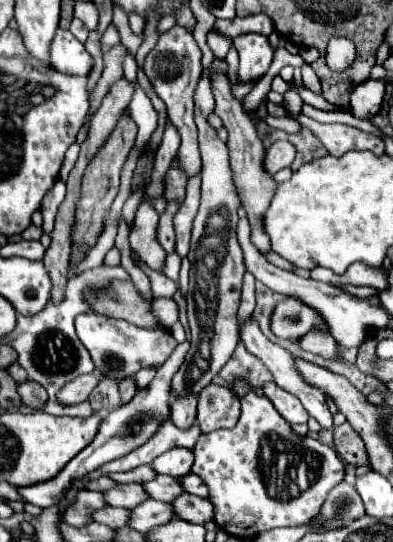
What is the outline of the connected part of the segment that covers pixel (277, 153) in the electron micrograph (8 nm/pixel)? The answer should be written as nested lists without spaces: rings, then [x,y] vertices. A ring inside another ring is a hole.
[[[277,141],[271,147],[267,147],[265,151],[265,161],[263,161],[263,169],[273,175],[277,171],[281,171],[283,167],[289,167],[295,159],[295,147],[291,143],[285,141]]]

